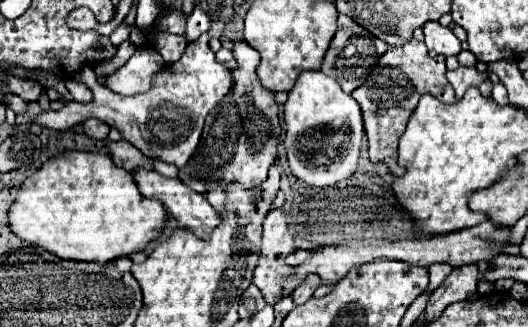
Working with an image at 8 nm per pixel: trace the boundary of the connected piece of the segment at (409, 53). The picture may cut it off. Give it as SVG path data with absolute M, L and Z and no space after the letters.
M409 38L403 46L389 48L379 64L371 70L367 82L359 86L351 96L359 102L365 120L365 132L369 138L369 158L385 162L395 176L403 176L407 170L397 164L397 140L405 132L411 112L423 94L431 94L445 104L455 102L455 92L445 78L445 56L431 58L421 40Z

